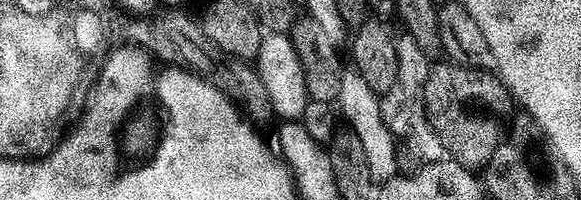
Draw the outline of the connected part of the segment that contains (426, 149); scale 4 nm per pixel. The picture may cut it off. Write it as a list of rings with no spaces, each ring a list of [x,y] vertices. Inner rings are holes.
[[[406,31],[395,37],[397,47],[397,83],[389,87],[387,93],[379,97],[381,119],[392,133],[396,142],[408,145],[419,157],[420,162],[442,161],[445,150],[441,143],[441,135],[433,131],[433,123],[429,123],[425,111],[425,79],[429,79],[432,62],[417,47],[417,39],[410,37]]]

